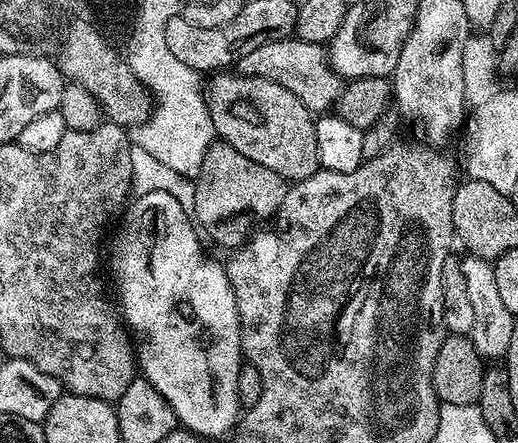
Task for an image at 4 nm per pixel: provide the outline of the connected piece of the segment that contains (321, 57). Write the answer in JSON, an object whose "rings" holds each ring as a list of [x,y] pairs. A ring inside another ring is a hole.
{"rings":[[[296,37],[259,45],[259,49],[241,59],[239,71],[242,75],[258,75],[267,81],[275,81],[275,85],[283,85],[283,89],[295,93],[305,108],[314,113],[328,112],[343,92],[342,76],[330,62],[328,50],[320,43],[308,43]]]}

